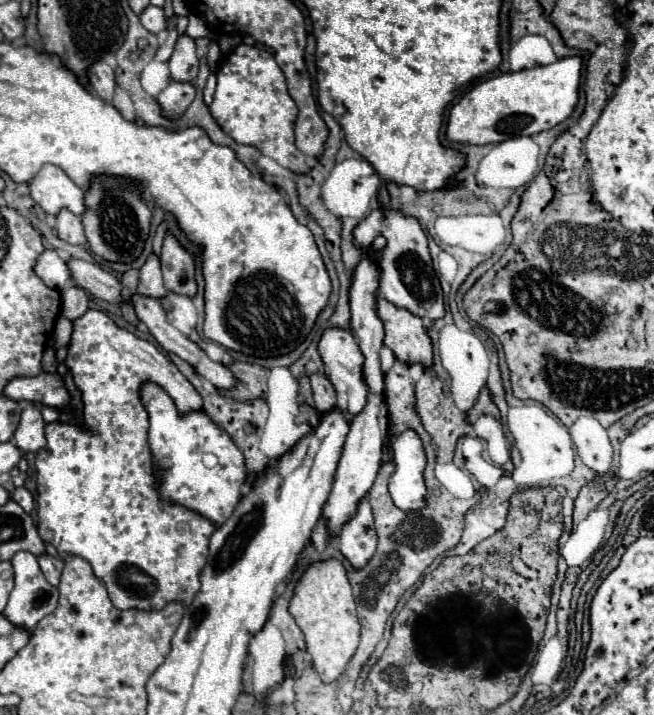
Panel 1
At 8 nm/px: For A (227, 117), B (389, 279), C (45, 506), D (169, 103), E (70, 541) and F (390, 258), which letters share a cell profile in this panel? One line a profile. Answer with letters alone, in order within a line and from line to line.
A
B F
C E
D

